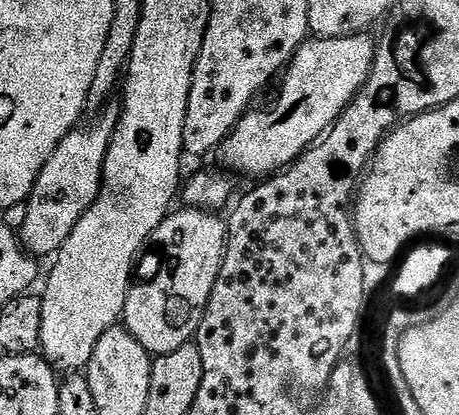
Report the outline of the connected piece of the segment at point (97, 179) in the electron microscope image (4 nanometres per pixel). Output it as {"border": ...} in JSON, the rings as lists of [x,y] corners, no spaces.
{"border":[[[107,105],[98,112],[99,120],[88,127],[76,126],[74,131],[60,141],[57,149],[45,161],[35,182],[35,188],[25,204],[21,242],[26,254],[54,256],[63,248],[63,243],[73,233],[73,225],[97,201],[103,187],[103,166],[115,126],[119,120],[119,107]]]}

